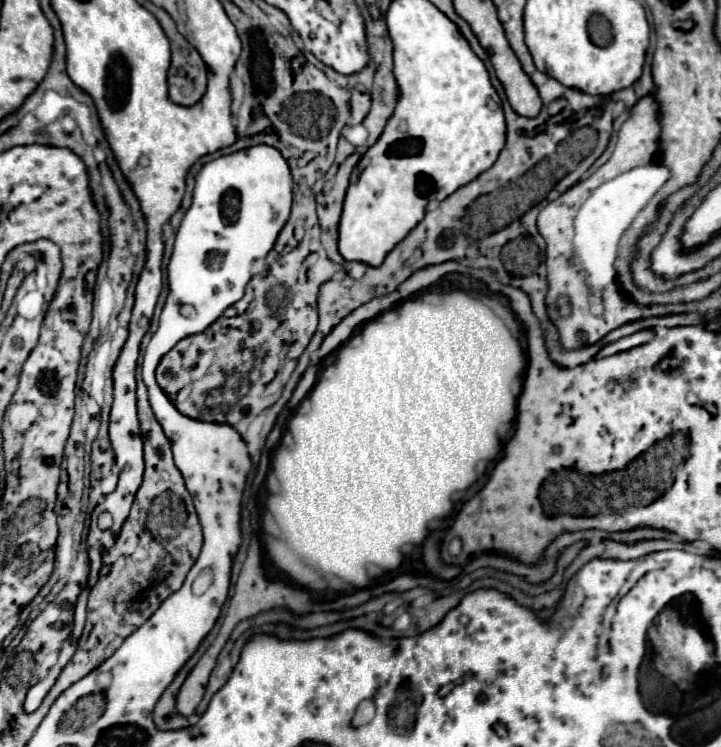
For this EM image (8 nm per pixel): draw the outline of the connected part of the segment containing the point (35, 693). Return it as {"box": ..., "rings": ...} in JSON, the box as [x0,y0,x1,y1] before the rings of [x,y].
{"box":[24,666,62,712],"rings":[[[58,666],[58,668],[50,668],[48,676],[28,690],[28,696],[26,696],[26,702],[24,702],[24,710],[26,710],[26,712],[34,712],[34,710],[42,704],[44,696],[46,696],[48,690],[54,686],[54,682],[56,682],[56,678],[60,676],[60,672],[62,672],[60,666]]]}

